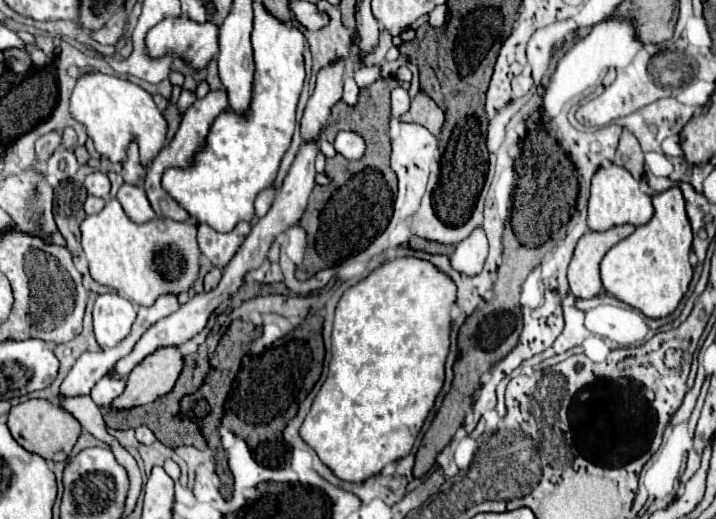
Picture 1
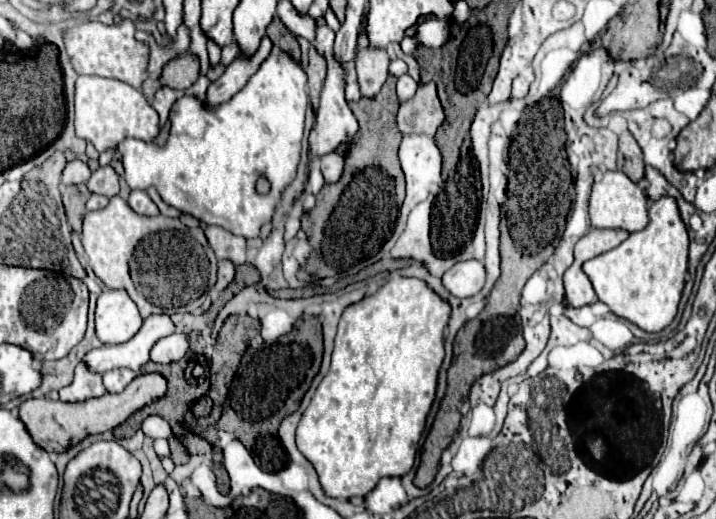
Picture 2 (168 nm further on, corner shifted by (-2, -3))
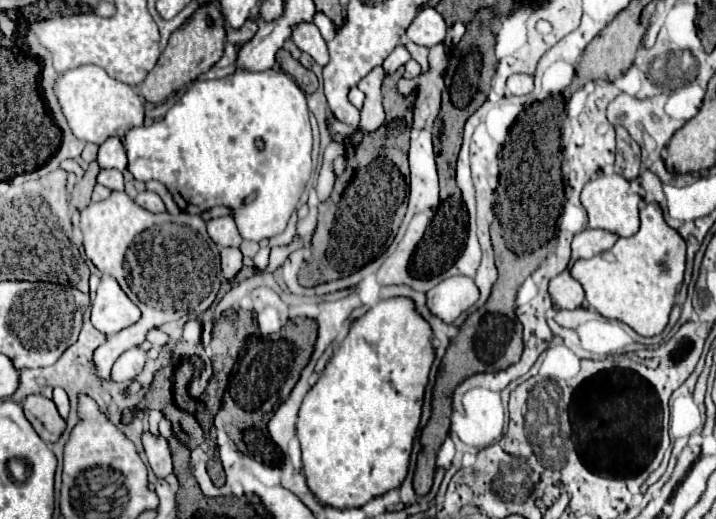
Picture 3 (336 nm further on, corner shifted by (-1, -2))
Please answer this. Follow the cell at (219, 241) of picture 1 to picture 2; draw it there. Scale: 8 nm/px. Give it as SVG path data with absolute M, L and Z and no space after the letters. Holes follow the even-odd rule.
M215 225L205 229L205 237L217 259L229 259L235 267L245 263L245 237L237 237Z

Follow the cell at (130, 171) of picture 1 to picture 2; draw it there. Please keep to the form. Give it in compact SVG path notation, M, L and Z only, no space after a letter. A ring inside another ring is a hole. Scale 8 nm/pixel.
M271 51L255 75L247 81L247 85L231 101L209 109L195 97L177 99L169 115L169 139L163 147L157 143L143 143L139 139L125 139L119 145L125 167L123 177L127 185L131 189L147 189L153 185L161 199L181 213L189 213L207 225L219 225L233 235L247 239L257 237L261 225L271 221L281 191L287 183L291 183L299 163L305 111L309 105L305 87L307 75L303 67L287 51ZM259 177L265 177L271 183L267 195L259 195L255 191Z

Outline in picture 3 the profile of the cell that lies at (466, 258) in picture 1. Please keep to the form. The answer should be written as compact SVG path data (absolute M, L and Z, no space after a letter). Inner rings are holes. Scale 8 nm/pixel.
M468 276L446 278L436 288L432 288L432 292L426 294L426 304L430 314L438 316L446 324L454 322L476 300L478 300L476 284Z

